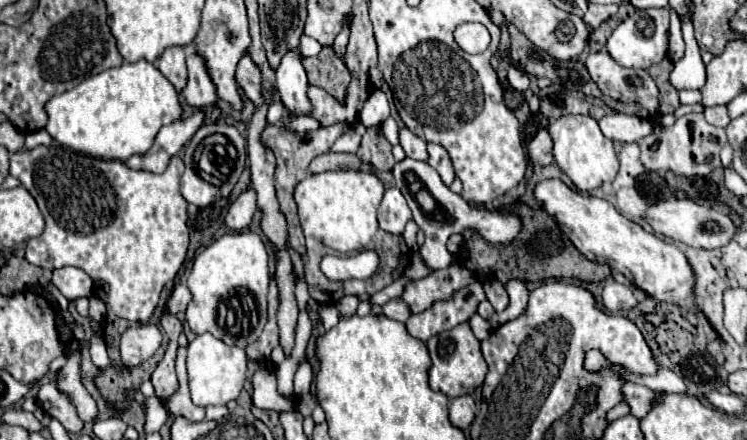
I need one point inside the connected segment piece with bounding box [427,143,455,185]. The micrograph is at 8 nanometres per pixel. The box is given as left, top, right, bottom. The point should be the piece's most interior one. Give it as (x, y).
(438, 157)

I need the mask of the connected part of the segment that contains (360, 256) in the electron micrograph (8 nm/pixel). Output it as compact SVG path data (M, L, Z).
M361 251L351 257L339 255L325 255L321 259L321 271L331 281L345 281L345 279L369 279L379 265L379 257L375 251Z

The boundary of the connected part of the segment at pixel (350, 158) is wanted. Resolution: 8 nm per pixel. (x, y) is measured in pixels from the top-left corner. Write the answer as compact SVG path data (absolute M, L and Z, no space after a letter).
M323 153L315 157L309 165L311 173L323 173L323 171L339 171L339 169L359 169L361 161L357 155L349 153Z

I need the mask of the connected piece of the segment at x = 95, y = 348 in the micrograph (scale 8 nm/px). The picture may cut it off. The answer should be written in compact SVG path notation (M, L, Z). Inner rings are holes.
M97 335L89 341L89 351L91 351L93 363L95 363L97 369L105 371L105 369L111 369L113 367L111 359L109 359L109 353L107 353L107 347L105 347L105 343Z

